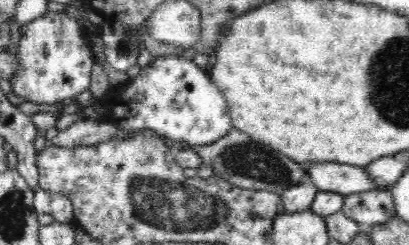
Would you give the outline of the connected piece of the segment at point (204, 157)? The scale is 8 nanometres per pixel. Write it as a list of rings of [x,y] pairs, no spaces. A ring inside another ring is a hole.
[[[231,129],[230,133],[211,145],[188,145],[188,142],[176,141],[162,135],[159,135],[159,138],[174,150],[182,148],[197,153],[203,165],[213,168],[213,175],[222,177],[233,185],[243,186],[245,189],[280,194],[285,188],[291,188],[292,185],[306,183],[309,180],[309,167],[306,163],[303,165],[295,163],[283,153],[277,153],[275,149],[269,149],[269,145],[261,145],[259,141],[253,141],[249,135],[237,129]]]

